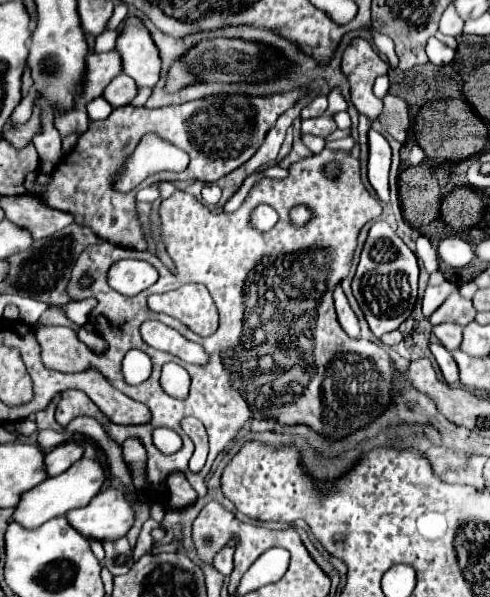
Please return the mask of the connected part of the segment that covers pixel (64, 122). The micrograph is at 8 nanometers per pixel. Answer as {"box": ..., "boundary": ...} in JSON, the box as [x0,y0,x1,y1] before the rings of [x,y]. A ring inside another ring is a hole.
{"box":[53,110,89,138],"boundary":[[[71,110],[71,112],[65,112],[65,114],[57,114],[53,124],[59,130],[59,134],[65,138],[65,136],[71,136],[73,132],[83,134],[89,126],[89,118],[87,118],[85,110]]]}

